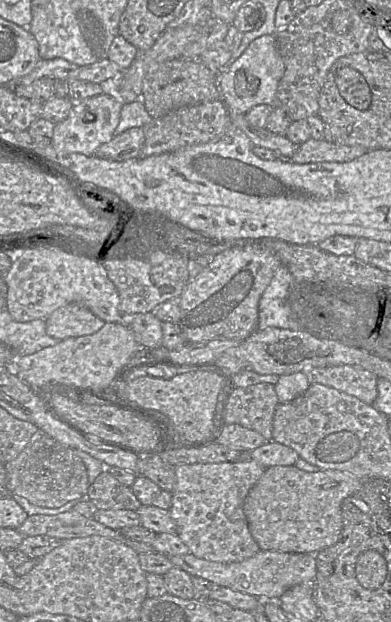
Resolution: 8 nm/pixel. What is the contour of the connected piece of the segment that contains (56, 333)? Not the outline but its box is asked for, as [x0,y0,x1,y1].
[45,304,105,340]

